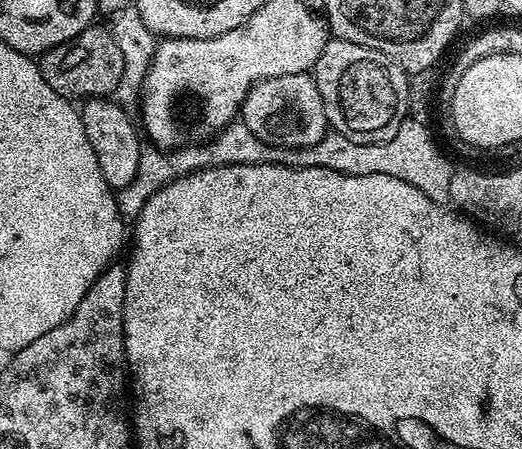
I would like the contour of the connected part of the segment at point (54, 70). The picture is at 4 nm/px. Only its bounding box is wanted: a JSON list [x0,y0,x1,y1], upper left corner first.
[38,26,124,102]

